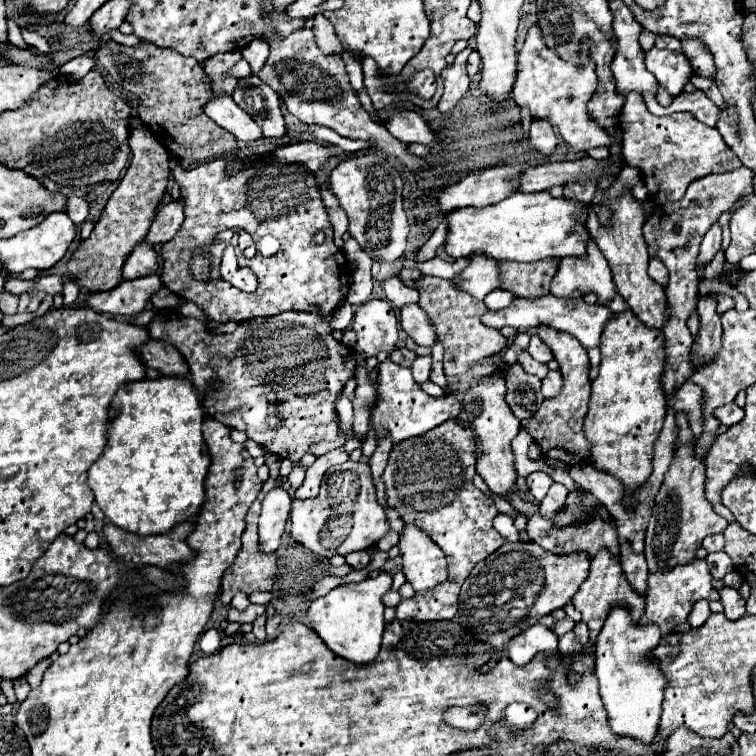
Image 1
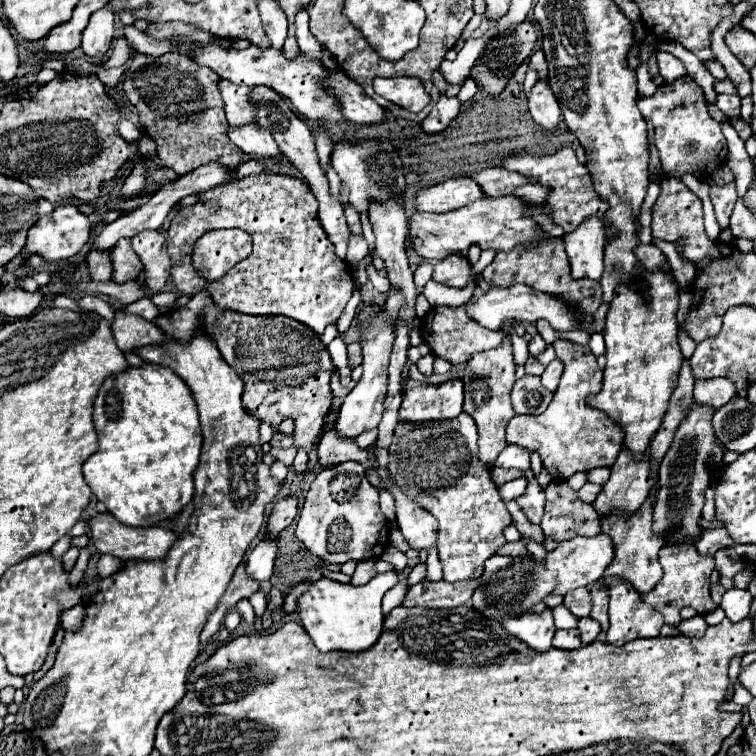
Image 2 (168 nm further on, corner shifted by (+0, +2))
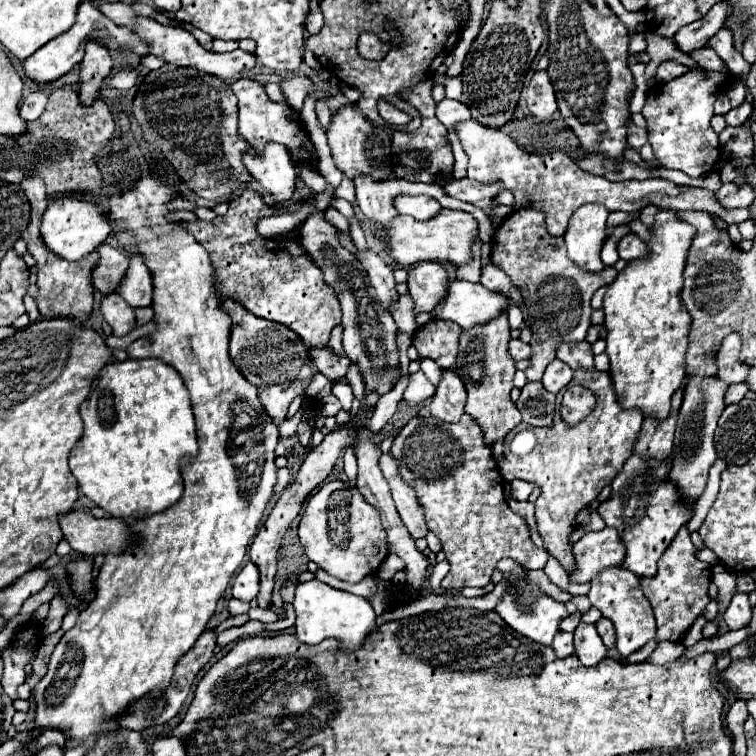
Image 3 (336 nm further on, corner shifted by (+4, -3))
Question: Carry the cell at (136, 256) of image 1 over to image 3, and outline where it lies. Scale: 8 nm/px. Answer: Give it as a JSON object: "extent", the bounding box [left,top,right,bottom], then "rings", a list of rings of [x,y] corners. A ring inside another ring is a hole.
{"extent":[92,244,128,294],"rings":[[[108,244],[98,246],[96,252],[100,258],[92,272],[92,286],[102,294],[114,292],[118,282],[122,280],[124,272],[128,270],[128,256]]]}

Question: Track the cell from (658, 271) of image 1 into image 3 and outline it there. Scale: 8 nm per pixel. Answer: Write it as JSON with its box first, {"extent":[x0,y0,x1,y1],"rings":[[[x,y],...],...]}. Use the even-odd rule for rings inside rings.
{"extent":[618,232,648,262],"rings":[[[628,232],[626,236],[622,236],[618,240],[618,254],[620,254],[622,260],[632,262],[632,260],[638,260],[638,258],[644,258],[648,254],[648,248],[634,232]]]}

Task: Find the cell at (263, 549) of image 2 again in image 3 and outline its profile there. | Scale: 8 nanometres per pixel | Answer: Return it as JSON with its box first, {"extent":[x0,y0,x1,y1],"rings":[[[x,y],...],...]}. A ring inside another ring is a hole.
{"extent":[232,562,260,602],"rings":[[[248,562],[242,568],[242,572],[236,576],[234,584],[232,584],[232,596],[242,600],[242,602],[254,600],[256,594],[258,594],[258,586],[260,586],[258,578],[260,578],[258,576],[258,568],[252,562]]]}

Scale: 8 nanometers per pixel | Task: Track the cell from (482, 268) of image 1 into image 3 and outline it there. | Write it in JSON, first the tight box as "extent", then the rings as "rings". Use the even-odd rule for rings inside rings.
{"extent":[408,262,448,314],"rings":[[[420,262],[408,272],[408,294],[414,300],[414,314],[432,312],[448,290],[448,272],[440,262]]]}

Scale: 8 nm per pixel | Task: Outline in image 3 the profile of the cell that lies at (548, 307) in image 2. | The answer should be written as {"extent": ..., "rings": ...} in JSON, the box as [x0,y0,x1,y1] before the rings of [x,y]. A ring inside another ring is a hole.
{"extent":[432,280,508,328],"rings":[[[452,280],[450,286],[448,286],[448,294],[432,310],[432,318],[450,320],[450,322],[456,322],[462,328],[470,328],[474,324],[486,324],[492,318],[498,318],[500,312],[506,312],[506,306],[508,306],[508,302],[506,302],[506,298],[502,294],[490,292],[482,284]]]}

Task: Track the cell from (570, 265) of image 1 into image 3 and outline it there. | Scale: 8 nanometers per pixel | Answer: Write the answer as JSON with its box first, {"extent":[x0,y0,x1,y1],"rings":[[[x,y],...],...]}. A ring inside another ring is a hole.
{"extent":[564,204,610,272],"rings":[[[584,204],[572,214],[564,234],[568,258],[588,272],[598,272],[604,268],[600,260],[600,248],[604,244],[608,214],[610,212],[606,206]]]}

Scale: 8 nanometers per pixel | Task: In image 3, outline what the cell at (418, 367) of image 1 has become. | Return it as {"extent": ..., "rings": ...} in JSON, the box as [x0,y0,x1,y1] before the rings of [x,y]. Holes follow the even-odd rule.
{"extent":[404,372,436,406],"rings":[[[416,372],[416,374],[410,374],[410,380],[408,380],[408,386],[404,390],[404,400],[410,404],[410,406],[422,406],[428,398],[432,398],[432,394],[436,392],[436,386],[424,376],[424,372]]]}

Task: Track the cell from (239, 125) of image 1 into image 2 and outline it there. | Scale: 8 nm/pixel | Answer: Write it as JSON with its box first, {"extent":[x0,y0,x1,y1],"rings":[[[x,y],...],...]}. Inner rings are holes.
{"extent":[228,123,280,159],"rings":[[[256,123],[238,125],[238,127],[230,125],[228,137],[236,147],[240,147],[244,153],[250,153],[252,157],[266,159],[266,157],[280,155],[280,149],[278,149],[276,141],[272,139],[272,133]]]}

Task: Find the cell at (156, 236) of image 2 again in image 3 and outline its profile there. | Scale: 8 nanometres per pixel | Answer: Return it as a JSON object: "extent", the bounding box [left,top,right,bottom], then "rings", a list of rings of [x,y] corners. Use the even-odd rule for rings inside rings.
{"extent":[118,254,152,308],"rings":[[[136,254],[130,258],[128,272],[120,280],[118,286],[120,296],[134,308],[144,308],[152,304],[152,274],[142,262],[142,256],[136,258]]]}

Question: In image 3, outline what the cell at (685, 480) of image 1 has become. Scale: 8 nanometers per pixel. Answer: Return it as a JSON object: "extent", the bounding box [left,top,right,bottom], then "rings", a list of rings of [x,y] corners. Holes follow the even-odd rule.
{"extent":[668,376,728,504],"rings":[[[688,376],[688,386],[684,392],[684,402],[678,414],[678,426],[676,426],[676,440],[674,440],[674,466],[668,474],[668,478],[678,484],[680,492],[684,494],[686,502],[692,504],[706,488],[708,470],[716,460],[714,450],[714,430],[716,422],[726,408],[724,394],[728,390],[726,382],[720,382],[716,376]]]}

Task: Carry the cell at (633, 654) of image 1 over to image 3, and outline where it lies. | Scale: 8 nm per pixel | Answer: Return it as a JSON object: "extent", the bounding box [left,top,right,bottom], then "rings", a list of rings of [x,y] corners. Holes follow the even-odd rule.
{"extent":[590,566,656,658],"rings":[[[610,566],[604,568],[592,582],[590,582],[590,602],[596,606],[608,620],[612,620],[616,628],[616,648],[622,658],[640,650],[646,642],[650,642],[656,634],[656,622],[652,614],[652,606],[648,598],[642,592],[640,580],[630,570],[624,570],[622,566]]]}

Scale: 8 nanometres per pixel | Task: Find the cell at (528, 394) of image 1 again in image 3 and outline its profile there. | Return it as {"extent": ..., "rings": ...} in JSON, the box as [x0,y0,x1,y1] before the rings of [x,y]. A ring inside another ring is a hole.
{"extent":[516,382,554,428],"rings":[[[528,382],[516,402],[522,420],[534,428],[550,426],[554,416],[554,394],[544,390],[542,382]]]}

